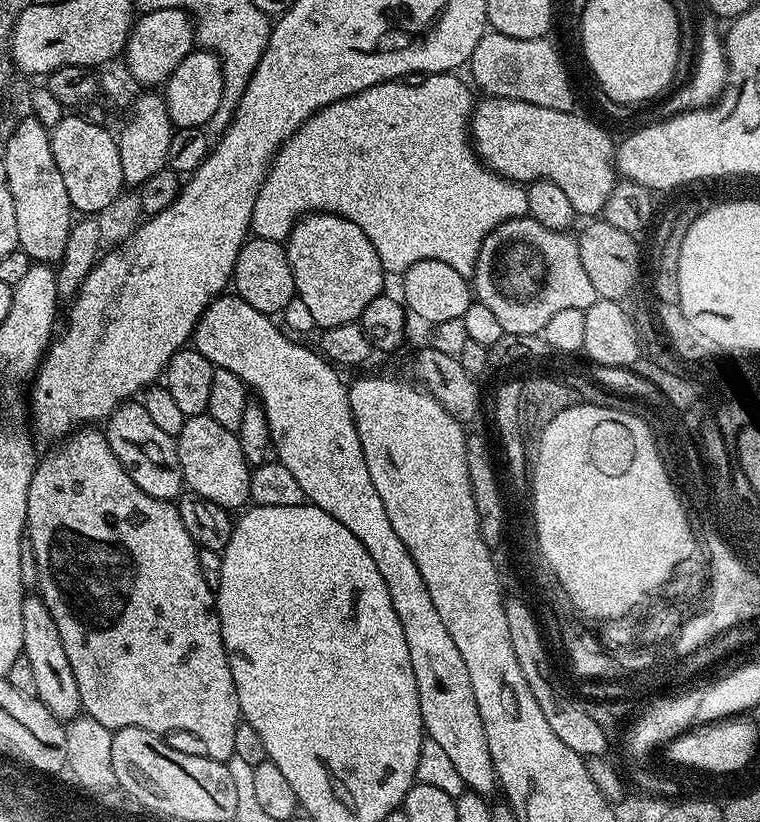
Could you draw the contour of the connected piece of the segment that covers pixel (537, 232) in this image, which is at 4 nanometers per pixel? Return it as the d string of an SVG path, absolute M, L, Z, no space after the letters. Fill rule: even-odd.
M529 215L507 220L484 239L474 273L474 296L497 316L504 333L530 336L543 333L554 314L589 308L598 299L582 267L577 237L546 230Z

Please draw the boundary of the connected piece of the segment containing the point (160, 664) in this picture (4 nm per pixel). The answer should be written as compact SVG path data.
M84 426L63 437L55 445L53 452L39 457L37 466L32 472L32 481L28 491L28 518L26 521L26 537L33 543L34 558L37 559L39 587L38 595L46 602L50 610L50 618L54 618L54 626L58 626L58 634L62 638L62 646L66 649L66 659L70 662L70 670L74 672L74 682L78 682L81 709L97 720L102 726L111 728L144 728L147 732L168 734L164 732L185 732L193 736L201 744L203 755L211 760L226 762L235 756L234 730L242 722L240 703L234 686L234 678L230 674L230 662L222 642L220 615L216 612L214 590L206 586L202 579L202 570L198 570L198 549L186 526L182 526L179 507L175 503L158 498L150 498L146 490L142 490L130 478L130 474L114 458L114 450L110 450L108 439L103 431L96 432L92 426Z

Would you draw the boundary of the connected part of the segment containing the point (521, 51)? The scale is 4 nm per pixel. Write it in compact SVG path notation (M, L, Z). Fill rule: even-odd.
M495 30L485 31L484 37L478 42L478 46L472 51L470 69L476 79L475 87L481 88L488 96L501 96L511 100L530 102L534 106L546 106L550 110L562 110L571 112L577 106L576 96L572 93L572 80L568 77L568 68L560 57L560 52L551 44L551 39L523 40L522 38L510 38L506 34Z

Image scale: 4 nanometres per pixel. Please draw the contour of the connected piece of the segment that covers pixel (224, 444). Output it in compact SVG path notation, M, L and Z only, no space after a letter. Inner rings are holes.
M207 414L187 417L183 423L176 436L176 449L187 491L196 492L202 498L210 498L210 502L218 502L218 506L229 510L240 507L243 509L250 500L252 473L242 454L239 435L226 430L226 426L218 426L218 422L214 422L214 418L210 418Z

